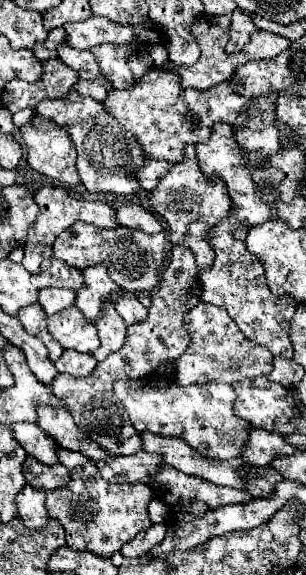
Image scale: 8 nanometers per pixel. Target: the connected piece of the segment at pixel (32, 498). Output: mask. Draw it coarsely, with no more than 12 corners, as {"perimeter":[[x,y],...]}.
{"perimeter":[[25,486],[17,494],[19,518],[29,530],[47,524],[45,492]]}

